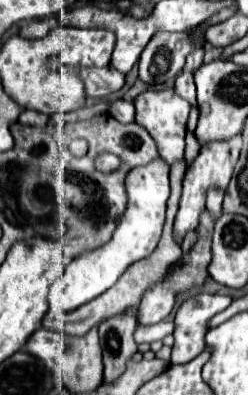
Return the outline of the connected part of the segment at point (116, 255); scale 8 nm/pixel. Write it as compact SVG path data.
M156 159L156 163L150 163L148 167L132 169L126 177L126 191L130 203L116 227L116 233L112 235L112 241L96 251L88 251L88 255L74 259L66 267L64 275L50 287L48 305L52 315L74 311L80 305L96 299L108 291L132 263L148 257L156 249L166 219L166 201L170 197L168 165L162 159Z

